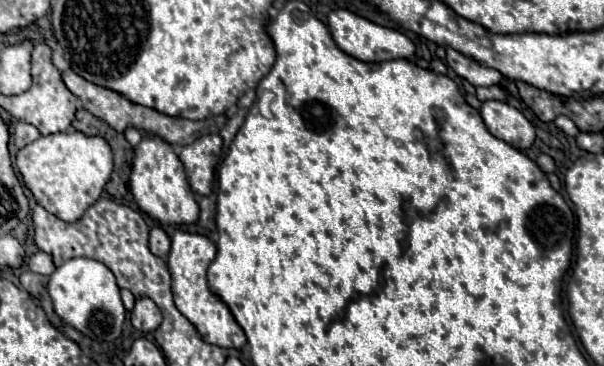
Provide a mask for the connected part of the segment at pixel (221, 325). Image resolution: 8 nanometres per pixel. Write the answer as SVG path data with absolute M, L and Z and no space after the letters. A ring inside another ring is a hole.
M181 229L173 233L171 251L167 255L167 265L173 277L171 289L173 289L175 305L197 327L197 331L207 343L229 347L229 349L241 349L247 343L241 325L235 321L229 307L213 291L209 291L209 285L207 285L207 267L215 259L215 251L217 251L215 243L205 235L187 233Z

